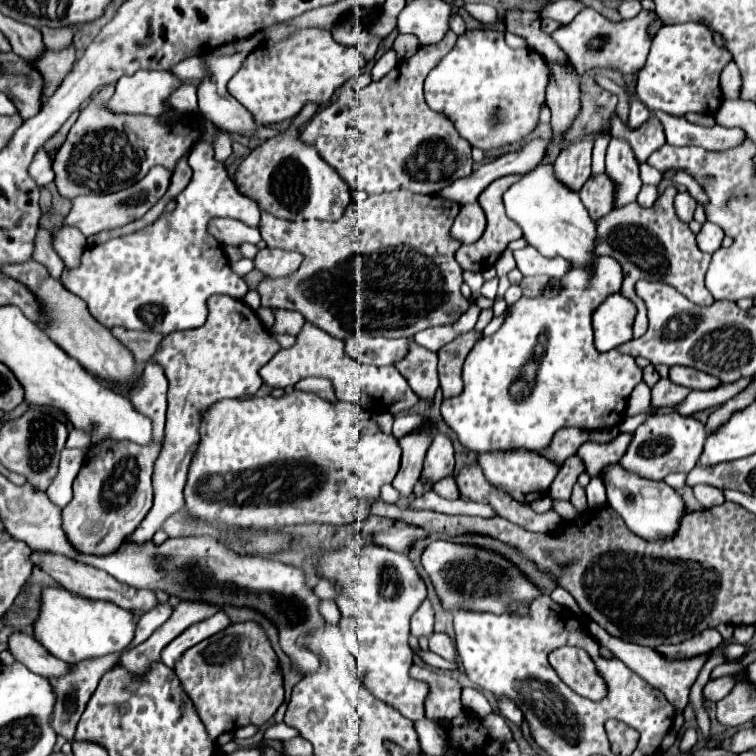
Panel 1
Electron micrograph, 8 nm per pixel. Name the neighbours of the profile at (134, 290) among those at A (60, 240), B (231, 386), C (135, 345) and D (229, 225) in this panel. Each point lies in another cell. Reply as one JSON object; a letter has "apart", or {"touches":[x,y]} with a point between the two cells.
{"A":{"touches":[80,261]},"B":{"touches":[207,313]},"C":{"touches":[138,330]},"D":{"touches":[229,218]}}

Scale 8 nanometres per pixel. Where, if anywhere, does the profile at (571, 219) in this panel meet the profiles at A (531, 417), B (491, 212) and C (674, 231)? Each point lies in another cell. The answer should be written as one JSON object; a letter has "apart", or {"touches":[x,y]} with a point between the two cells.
{"A":{"touches":[579,268]},"B":{"touches":[505,207]},"C":{"touches":[595,239]}}

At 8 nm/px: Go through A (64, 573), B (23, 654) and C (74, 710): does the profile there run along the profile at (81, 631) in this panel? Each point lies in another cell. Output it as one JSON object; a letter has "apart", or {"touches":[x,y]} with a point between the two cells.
{"A":{"touches":[94,599]},"B":{"touches":[51,652]},"C":{"touches":[96,657]}}

